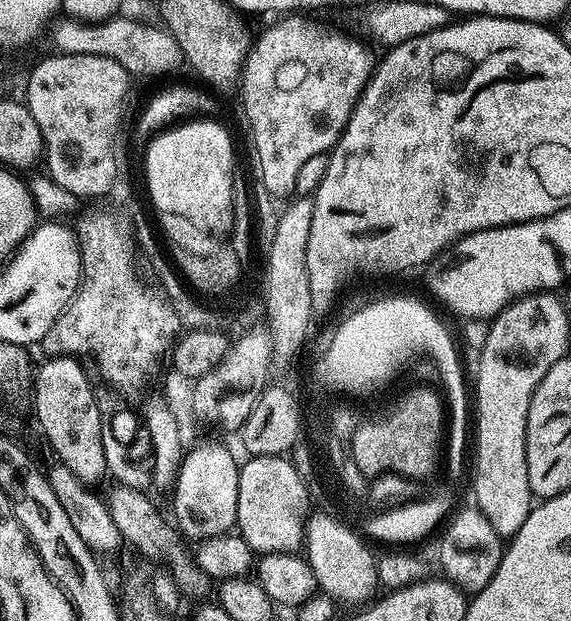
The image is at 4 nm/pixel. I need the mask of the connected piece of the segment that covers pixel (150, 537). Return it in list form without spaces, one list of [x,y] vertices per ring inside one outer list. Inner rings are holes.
[[[121,485],[112,486],[110,492],[104,495],[108,513],[112,515],[112,521],[116,524],[116,529],[120,529],[123,540],[127,544],[139,547],[150,559],[159,559],[163,564],[167,562],[175,563],[176,569],[170,572],[174,583],[186,595],[191,595],[197,601],[205,600],[206,594],[211,594],[212,581],[200,570],[198,564],[190,561],[191,552],[189,550],[178,553],[180,547],[173,539],[169,527],[162,520],[162,515],[158,512],[158,507],[149,499],[145,490],[123,487]],[[187,560],[188,565],[185,561]],[[190,561],[190,562],[189,562]]]

